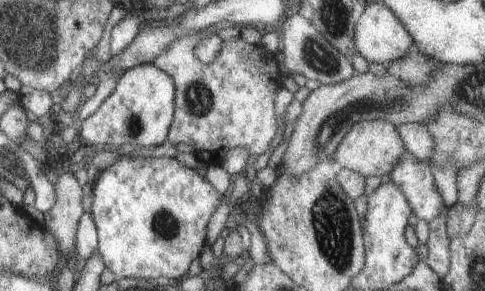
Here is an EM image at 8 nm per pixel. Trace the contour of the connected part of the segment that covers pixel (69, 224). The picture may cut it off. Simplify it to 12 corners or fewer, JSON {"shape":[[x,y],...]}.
{"shape":[[71,173],[54,185],[57,202],[44,213],[63,263],[75,255],[84,213],[83,189]]}

